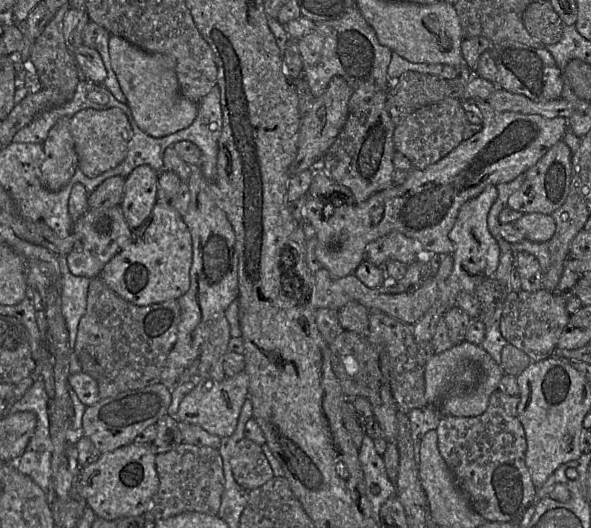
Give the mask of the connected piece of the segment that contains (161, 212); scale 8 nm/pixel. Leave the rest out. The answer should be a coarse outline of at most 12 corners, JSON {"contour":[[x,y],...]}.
{"contour":[[157,199],[98,277],[126,301],[178,300],[192,238]]}

